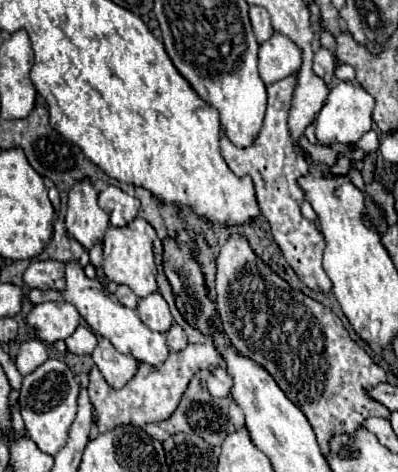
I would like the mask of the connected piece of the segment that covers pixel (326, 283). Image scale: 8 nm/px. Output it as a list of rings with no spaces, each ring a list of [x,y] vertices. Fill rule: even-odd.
[[[286,76],[274,84],[268,84],[266,90],[268,90],[268,108],[266,108],[264,124],[262,124],[258,136],[254,138],[254,142],[250,146],[238,148],[228,140],[226,134],[222,134],[222,138],[220,138],[222,158],[236,176],[246,176],[246,174],[252,176],[262,218],[270,224],[274,242],[280,246],[284,258],[288,260],[288,264],[292,266],[296,276],[308,288],[328,292],[328,290],[332,290],[332,284],[322,268],[322,250],[324,250],[322,234],[316,230],[314,222],[308,222],[300,214],[300,202],[302,202],[304,194],[298,188],[296,180],[298,180],[298,176],[306,174],[308,160],[304,160],[300,154],[294,152],[294,142],[290,140],[288,126],[286,126],[286,116],[288,116],[292,92],[294,92],[294,76]]]

